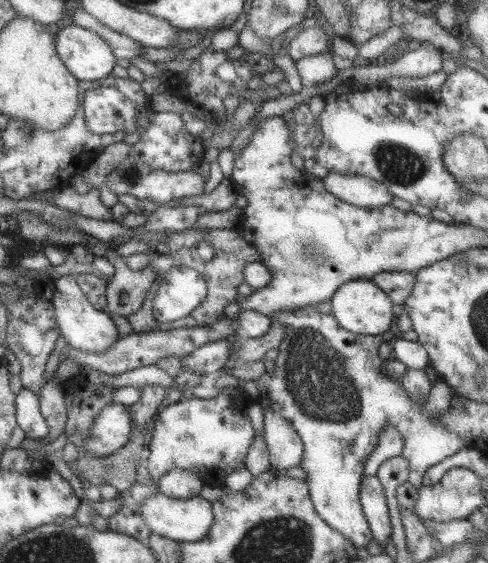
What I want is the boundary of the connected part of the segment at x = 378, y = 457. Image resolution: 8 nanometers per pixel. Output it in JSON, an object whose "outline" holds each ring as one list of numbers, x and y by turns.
{"outline":[[384,426,383,431,379,433,379,441,377,441,378,450,374,452,373,456,369,458,365,465,364,476,376,477,379,465,381,465,385,459,393,458,393,456,401,455,403,450,403,435,399,433,395,426]]}

